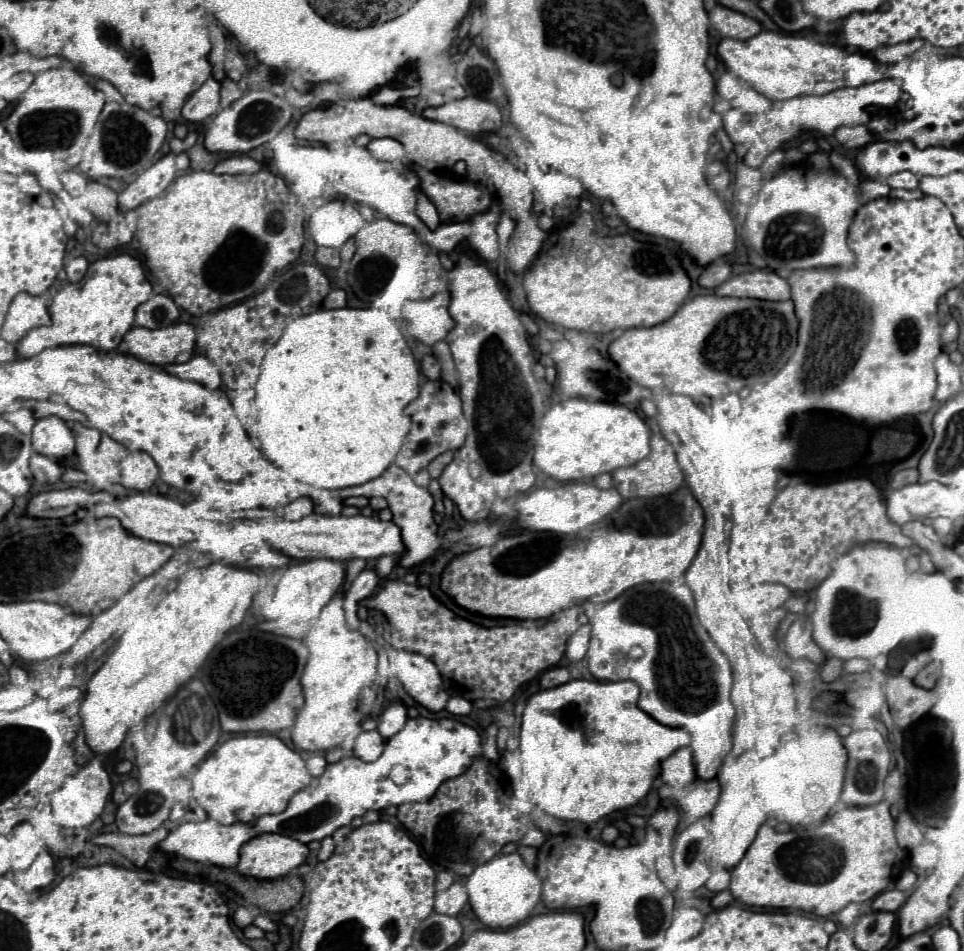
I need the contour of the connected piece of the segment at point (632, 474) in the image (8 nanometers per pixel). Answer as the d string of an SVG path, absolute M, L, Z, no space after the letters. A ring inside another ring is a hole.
M652 432L650 456L646 456L646 460L640 460L634 466L614 470L612 480L614 480L614 488L620 492L620 496L624 500L628 500L628 498L654 498L654 496L668 496L668 494L674 494L676 490L680 490L684 484L684 474L676 462L676 452L670 446L670 442L662 434Z

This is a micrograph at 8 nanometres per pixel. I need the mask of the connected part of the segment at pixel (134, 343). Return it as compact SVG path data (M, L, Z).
M178 322L166 328L132 328L120 342L120 352L132 354L148 364L168 366L192 358L196 332L192 324Z

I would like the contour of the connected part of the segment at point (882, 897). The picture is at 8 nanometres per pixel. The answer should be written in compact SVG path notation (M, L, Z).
M886 890L882 894L878 894L872 902L872 910L878 912L898 912L898 908L902 906L906 894L900 890Z

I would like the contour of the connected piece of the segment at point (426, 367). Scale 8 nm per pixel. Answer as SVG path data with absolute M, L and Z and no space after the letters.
M432 354L430 356L424 356L420 360L420 370L422 370L422 374L428 380L438 380L440 378L440 364L438 364L438 360Z

